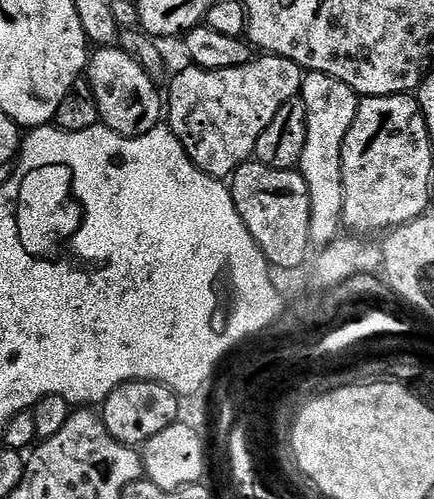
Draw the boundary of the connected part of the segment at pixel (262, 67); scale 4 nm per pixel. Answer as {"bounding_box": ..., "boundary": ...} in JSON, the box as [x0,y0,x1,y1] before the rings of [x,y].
{"bounding_box":[165,53,305,180],"boundary":[[[264,53],[259,57],[245,63],[243,66],[234,66],[233,68],[225,68],[224,70],[202,70],[200,66],[194,64],[188,65],[188,70],[181,71],[180,74],[172,80],[171,87],[168,88],[167,94],[165,90],[165,118],[166,121],[167,118],[171,121],[171,123],[169,123],[171,133],[179,137],[179,142],[182,144],[183,149],[186,150],[187,155],[195,161],[195,166],[201,168],[207,174],[212,174],[214,178],[220,180],[230,179],[231,175],[235,173],[235,169],[238,168],[238,166],[242,166],[244,162],[248,161],[248,159],[254,155],[251,153],[254,152],[255,145],[257,145],[256,150],[260,145],[259,137],[261,137],[263,133],[265,133],[264,135],[268,133],[267,125],[278,116],[279,109],[281,109],[282,106],[294,96],[294,94],[296,97],[296,95],[302,91],[303,80],[305,77],[303,67],[298,66],[296,62],[289,60],[288,58],[278,58],[275,54]]]}

